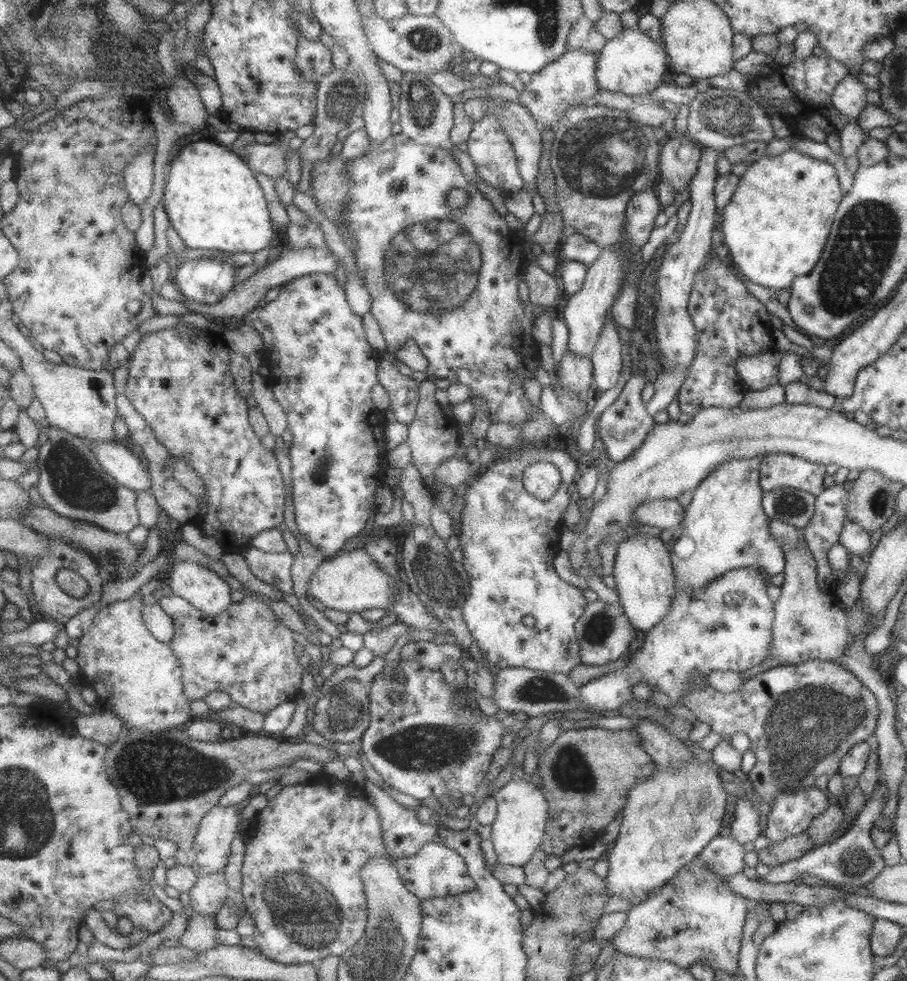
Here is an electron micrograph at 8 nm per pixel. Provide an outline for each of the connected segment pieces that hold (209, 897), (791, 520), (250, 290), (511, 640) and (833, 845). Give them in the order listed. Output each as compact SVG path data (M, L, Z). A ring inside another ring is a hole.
M225 870L214 874L201 874L197 885L190 890L191 908L197 914L215 916L227 900L229 884Z
M783 487L762 492L761 506L769 519L802 529L813 516L815 497L807 491Z
M309 247L308 249L284 249L281 254L274 257L271 263L267 263L265 267L259 269L254 275L251 275L247 280L237 284L233 291L217 304L203 304L197 300L191 300L189 296L185 296L179 290L178 284L172 281L163 283L160 296L168 300L177 300L183 302L189 310L197 313L212 321L215 318L230 320L231 318L240 318L241 320L257 306L261 306L265 302L265 297L269 289L285 285L293 279L308 275L311 273L327 272L327 274L335 274L339 270L339 261L332 250L326 248Z
M540 444L523 447L522 449L507 449L502 450L498 454L495 463L485 467L478 476L475 476L473 481L467 484L468 487L464 493L465 504L459 521L461 530L460 546L464 551L462 562L471 578L471 593L469 593L469 597L467 597L467 601L463 606L463 613L469 630L471 630L471 634L473 634L476 644L480 648L480 652L485 656L485 662L496 664L500 669L525 667L537 671L570 674L573 669L581 666L581 642L577 636L576 626L581 615L584 615L585 598L581 596L581 588L573 586L573 584L569 584L569 582L565 582L565 580L557 574L557 570L555 570L555 558L557 558L557 554L562 550L560 536L564 526L563 518L565 518L565 512L567 512L567 508L569 508L569 504L571 504L571 486L573 486L573 482L575 482L575 478L577 478L577 474L579 474L579 464L577 464L577 462L577 460L571 458L571 454L565 452L565 447L559 447L559 445L553 447L553 445ZM537 462L551 462L561 470L562 484L551 500L541 500L537 498L537 496L533 496L533 494L525 488L524 473L529 466L532 466ZM505 492L515 492L515 499L509 502L503 495ZM527 615L534 617L534 620L536 621L532 627L527 627L523 624L523 618Z
M879 781L877 788L871 794L872 796L869 801L865 802L861 812L856 814L850 829L841 837L818 848L812 848L802 856L771 867L768 874L759 877L760 880L768 884L783 884L800 879L803 873L807 873L811 877L822 879L826 884L832 886L847 885L857 889L865 887L869 882L872 882L885 867L885 862L880 856L881 851L879 848L875 848L869 835L869 829L878 824L880 819L882 803L887 794L885 784Z

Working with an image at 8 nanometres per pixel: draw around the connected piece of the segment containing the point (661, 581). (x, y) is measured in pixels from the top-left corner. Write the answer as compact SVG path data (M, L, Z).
M640 533L618 543L616 552L612 576L622 610L631 627L647 632L670 610L670 603L676 592L671 550L659 535Z

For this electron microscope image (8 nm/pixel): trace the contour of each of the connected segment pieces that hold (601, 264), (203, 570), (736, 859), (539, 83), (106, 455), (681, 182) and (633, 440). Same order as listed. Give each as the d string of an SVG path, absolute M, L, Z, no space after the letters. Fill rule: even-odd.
M603 247L599 257L588 265L588 272L584 286L576 295L570 295L564 311L564 319L569 329L569 342L567 351L575 352L578 356L590 356L595 349L602 329L604 319L609 316L612 304L620 295L621 286L627 272L627 255L625 251L617 251L613 247Z
M177 560L172 567L175 568L171 574L173 592L206 615L215 617L234 605L233 588L211 568L187 560Z
M715 836L698 855L700 864L717 877L729 877L743 871L744 850L730 836Z
M567 50L559 60L549 63L532 77L526 78L519 87L519 102L523 103L541 127L555 127L557 120L573 105L582 104L596 94L599 85L596 81L596 50Z
M93 441L90 446L103 469L117 479L117 482L133 490L152 490L149 468L143 466L143 462L135 454L131 454L125 444L120 441Z
M685 135L671 136L660 148L658 156L659 179L665 180L676 193L687 188L695 174L701 153L695 141Z
M641 372L631 375L617 400L604 410L597 419L598 437L607 452L609 461L613 464L628 460L644 442L645 436L653 428L653 424L656 424L653 417L649 416L646 411L643 402L641 402L640 394L645 383L645 376Z

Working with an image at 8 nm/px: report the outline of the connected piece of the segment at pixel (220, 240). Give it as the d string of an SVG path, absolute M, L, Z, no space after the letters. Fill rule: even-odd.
M201 140L189 144L173 157L170 164L169 182L165 186L163 203L172 225L179 231L181 238L189 248L222 250L225 253L259 252L270 249L275 236L279 236L273 228L269 204L265 192L255 178L256 172L246 159L237 156L231 149L216 143L214 140Z

